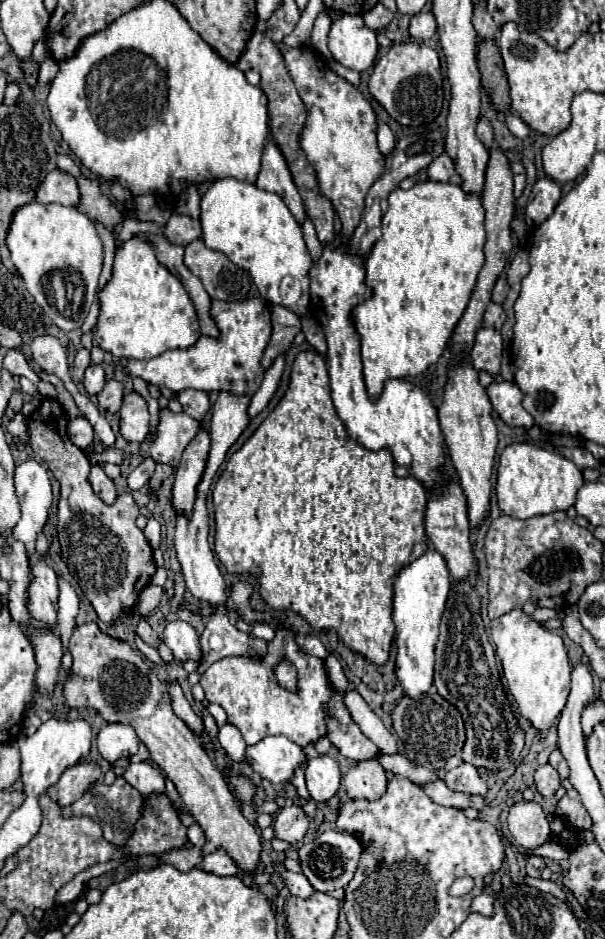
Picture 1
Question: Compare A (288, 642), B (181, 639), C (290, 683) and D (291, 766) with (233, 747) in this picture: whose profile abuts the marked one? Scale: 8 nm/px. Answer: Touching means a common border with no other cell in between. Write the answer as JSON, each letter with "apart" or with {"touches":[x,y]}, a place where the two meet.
{"A":{"touches":[239,731]},"B":"apart","C":"apart","D":{"touches":[245,754]}}

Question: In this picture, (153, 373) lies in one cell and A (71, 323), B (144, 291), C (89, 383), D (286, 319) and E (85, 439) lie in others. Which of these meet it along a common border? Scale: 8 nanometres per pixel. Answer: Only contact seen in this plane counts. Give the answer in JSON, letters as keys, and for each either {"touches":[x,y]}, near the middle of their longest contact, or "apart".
{"A":"apart","B":{"touches":[163,352]},"C":"apart","D":{"touches":[269,340]},"E":"apart"}

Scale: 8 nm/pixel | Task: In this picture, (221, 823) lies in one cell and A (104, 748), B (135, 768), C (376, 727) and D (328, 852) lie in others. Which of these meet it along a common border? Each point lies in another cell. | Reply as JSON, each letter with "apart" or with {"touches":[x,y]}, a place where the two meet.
{"A":{"touches":[129,725]},"B":{"touches":[157,767]},"C":"apart","D":"apart"}

